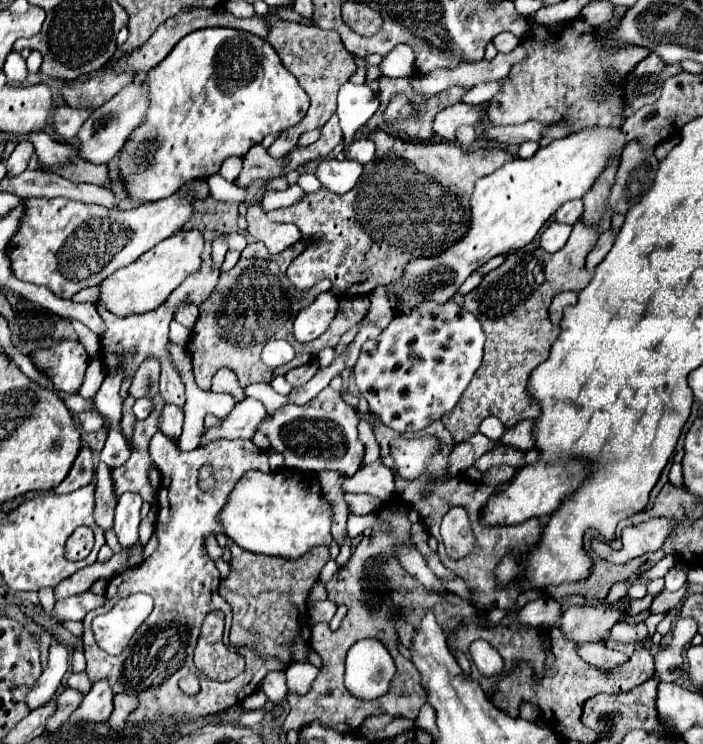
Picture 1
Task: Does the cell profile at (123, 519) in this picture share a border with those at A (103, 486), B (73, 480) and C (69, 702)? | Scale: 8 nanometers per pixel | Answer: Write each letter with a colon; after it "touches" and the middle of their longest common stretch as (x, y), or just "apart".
A: touches (113, 513)
B: apart
C: apart

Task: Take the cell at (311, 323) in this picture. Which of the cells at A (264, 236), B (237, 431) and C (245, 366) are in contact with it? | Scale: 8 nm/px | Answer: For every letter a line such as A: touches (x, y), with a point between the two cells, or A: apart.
A: apart
B: apart
C: touches (293, 327)

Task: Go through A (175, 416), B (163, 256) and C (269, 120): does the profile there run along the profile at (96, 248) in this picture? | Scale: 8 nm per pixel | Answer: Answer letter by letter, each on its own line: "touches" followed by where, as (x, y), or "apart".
A: apart
B: touches (138, 256)
C: touches (163, 197)

